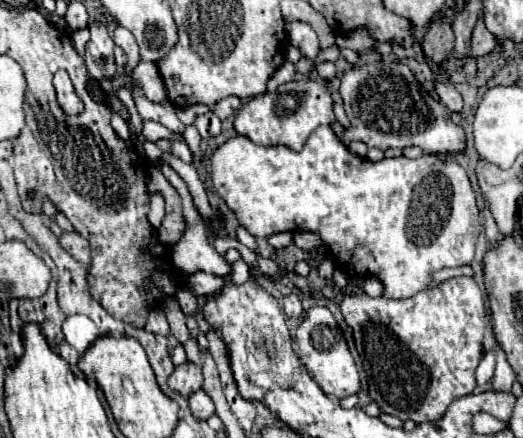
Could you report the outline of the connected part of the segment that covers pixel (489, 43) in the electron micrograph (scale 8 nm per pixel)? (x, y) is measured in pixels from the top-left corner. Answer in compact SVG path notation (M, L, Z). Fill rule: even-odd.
M479 17L479 19L477 19L477 25L475 25L475 29L473 29L473 35L471 35L469 57L483 57L483 55L491 53L495 47L497 47L495 37L487 31L487 27L485 27L485 23L483 23L483 17Z

